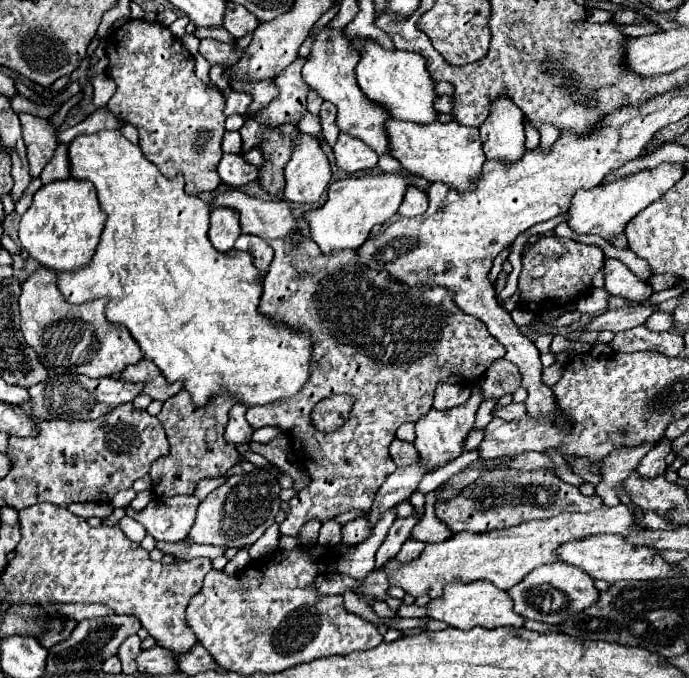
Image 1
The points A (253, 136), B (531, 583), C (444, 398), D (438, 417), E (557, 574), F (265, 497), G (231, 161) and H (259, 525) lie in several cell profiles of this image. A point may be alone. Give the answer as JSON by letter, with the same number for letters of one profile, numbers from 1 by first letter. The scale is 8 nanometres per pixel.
{"A":1,"B":2,"C":3,"D":4,"E":2,"F":5,"G":6,"H":5}

